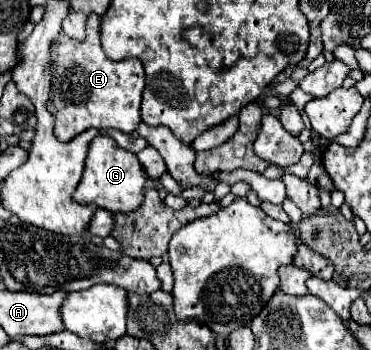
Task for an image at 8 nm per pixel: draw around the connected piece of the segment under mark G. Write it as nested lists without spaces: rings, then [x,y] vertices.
[[[97,136],[89,144],[89,156],[85,160],[83,178],[73,194],[73,198],[81,204],[97,204],[109,212],[135,212],[143,204],[147,176],[137,160],[137,156],[129,150],[119,148],[111,136]]]

